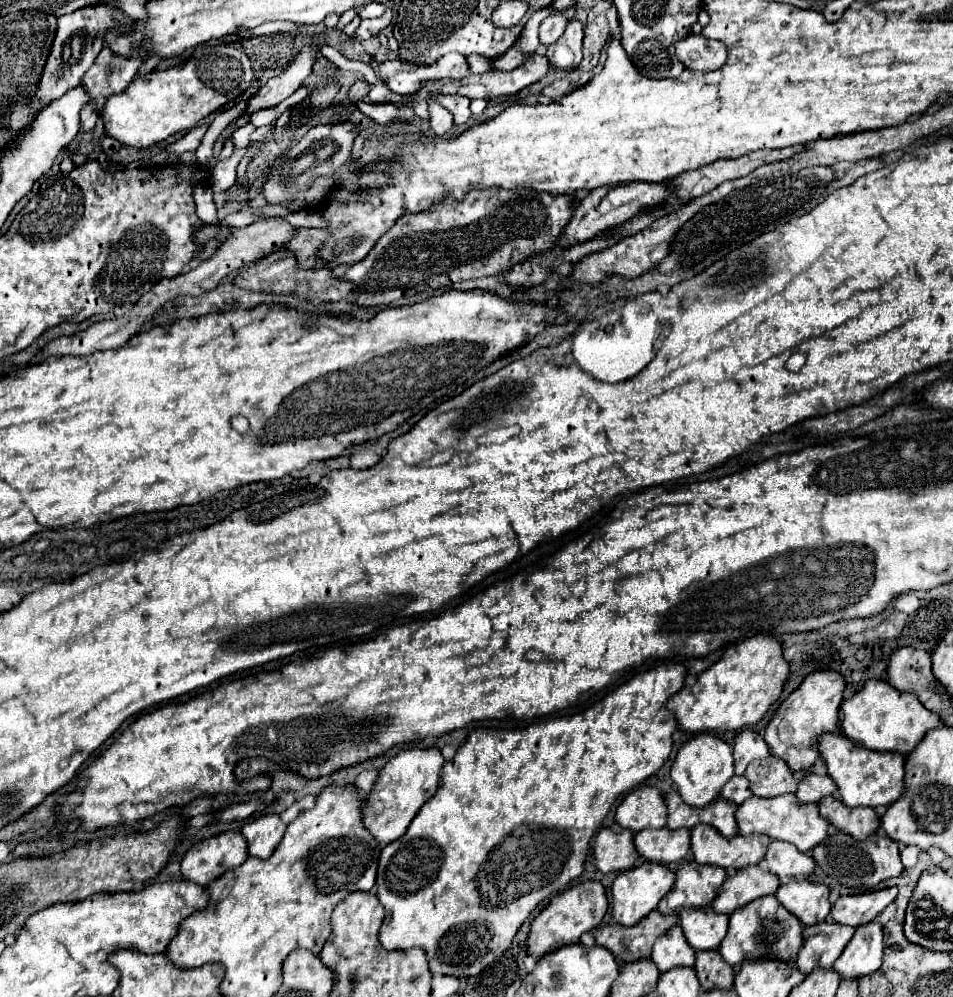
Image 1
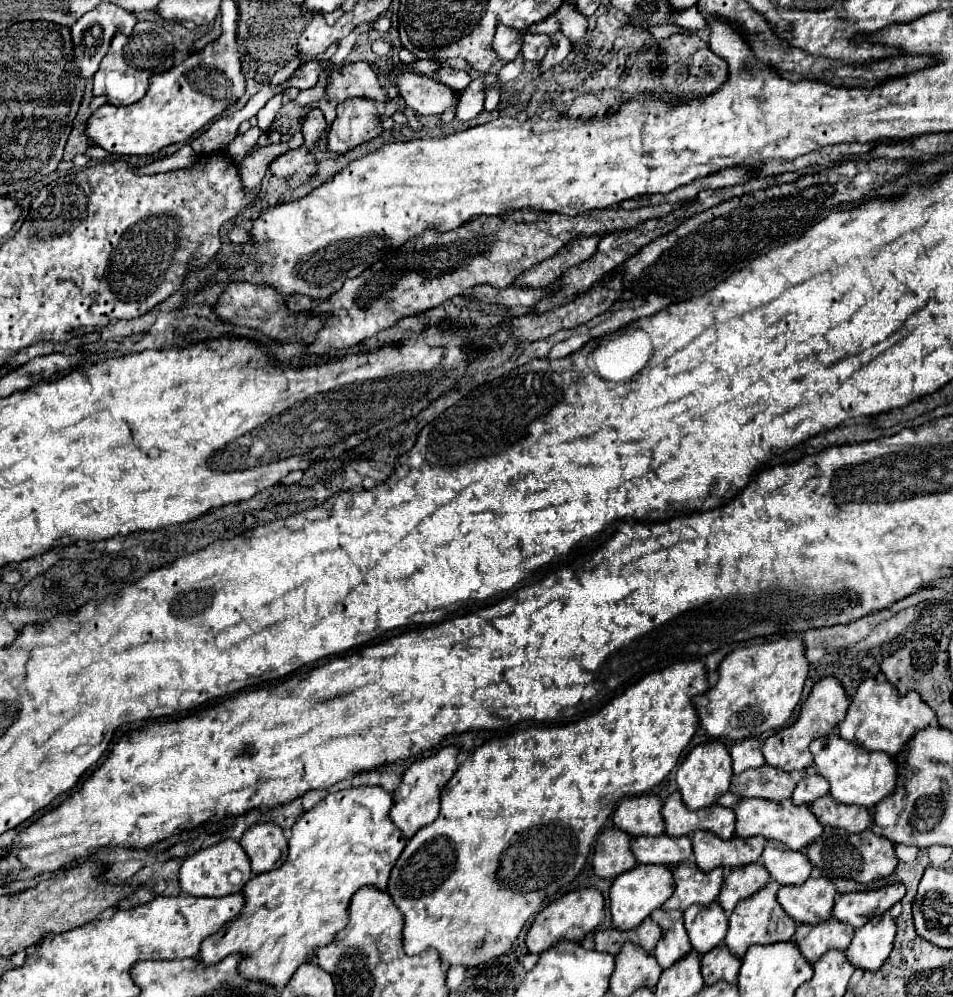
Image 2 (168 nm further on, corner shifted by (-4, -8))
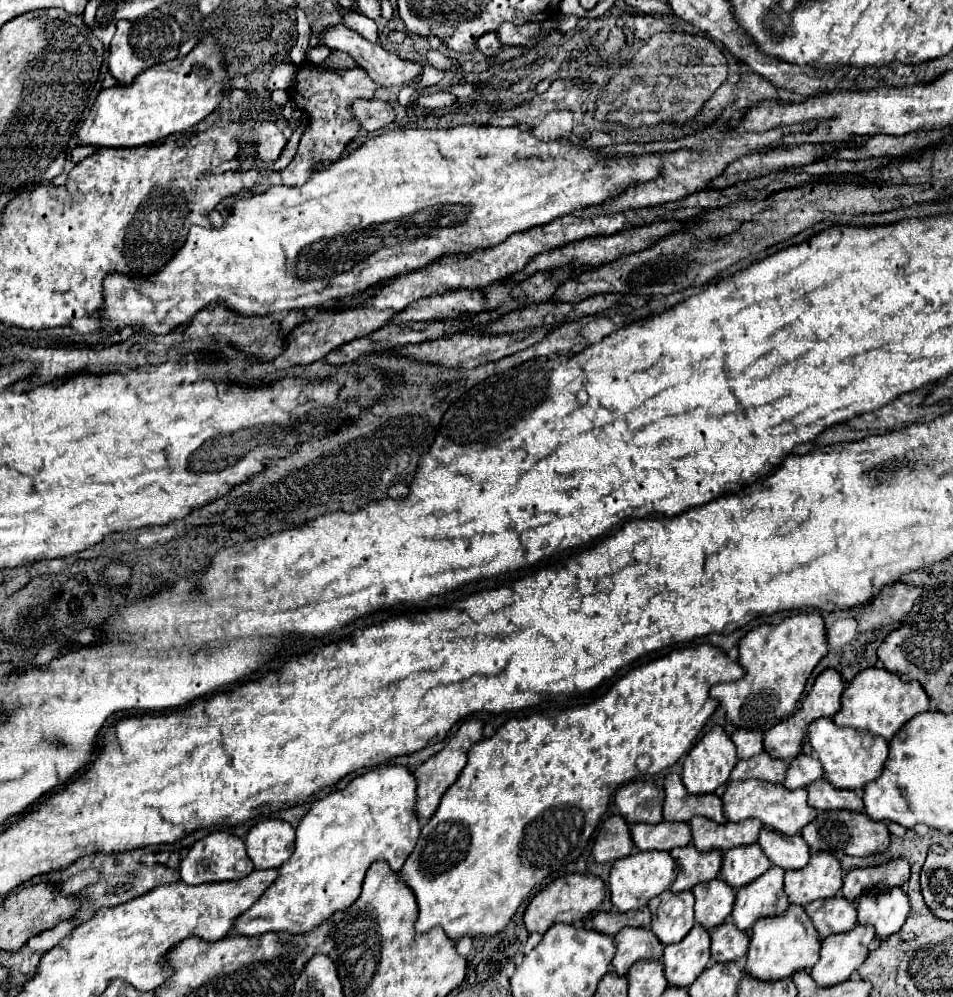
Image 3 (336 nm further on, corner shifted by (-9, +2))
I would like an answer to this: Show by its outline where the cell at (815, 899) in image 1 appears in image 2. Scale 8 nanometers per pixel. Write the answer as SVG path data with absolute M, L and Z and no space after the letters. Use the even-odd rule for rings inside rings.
M809 877L801 885L785 885L777 891L783 911L797 923L819 923L831 917L837 889L827 877Z

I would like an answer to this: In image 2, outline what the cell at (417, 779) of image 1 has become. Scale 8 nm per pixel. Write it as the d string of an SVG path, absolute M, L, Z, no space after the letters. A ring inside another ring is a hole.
M457 745L445 747L437 755L413 763L407 769L407 773L403 775L403 781L401 781L399 789L395 791L395 805L391 809L391 819L403 831L403 835L407 839L411 839L421 827L425 827L437 819L437 815L439 815L439 793L445 787L445 783L453 777L453 773L457 771L457 755L459 755Z

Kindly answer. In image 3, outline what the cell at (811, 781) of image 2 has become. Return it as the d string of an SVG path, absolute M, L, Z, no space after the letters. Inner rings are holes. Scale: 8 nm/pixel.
M800 755L800 757L796 757L796 761L790 763L784 787L788 787L790 791L804 789L806 785L810 785L822 777L824 777L824 769L822 769L820 761L810 755Z

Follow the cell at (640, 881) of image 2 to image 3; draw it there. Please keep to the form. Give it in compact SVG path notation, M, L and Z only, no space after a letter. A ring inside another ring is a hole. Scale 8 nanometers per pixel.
M638 851L614 863L610 871L610 897L614 907L620 913L636 911L648 905L648 901L664 891L670 889L676 877L676 861L670 857L668 851Z

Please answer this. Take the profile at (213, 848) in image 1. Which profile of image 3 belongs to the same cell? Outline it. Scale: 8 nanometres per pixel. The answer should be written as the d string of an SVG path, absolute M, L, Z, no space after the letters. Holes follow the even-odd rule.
M212 831L204 839L196 841L188 855L180 861L180 877L188 885L210 883L210 881L232 881L242 879L254 871L254 865L246 853L244 841L226 831Z

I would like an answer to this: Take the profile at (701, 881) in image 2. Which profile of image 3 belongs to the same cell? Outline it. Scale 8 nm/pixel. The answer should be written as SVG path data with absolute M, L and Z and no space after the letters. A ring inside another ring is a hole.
M688 845L688 847L674 849L670 855L674 859L678 859L678 867L680 867L676 881L670 887L672 893L692 891L694 885L716 879L718 873L720 873L720 867L722 867L720 849L700 853L694 845Z

